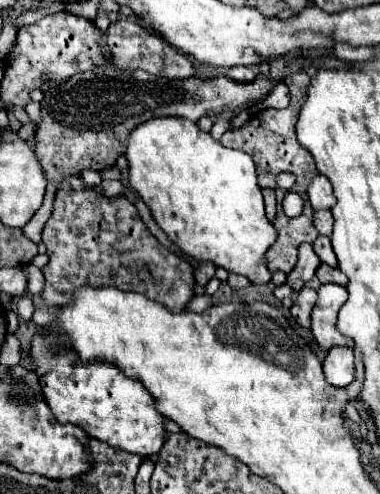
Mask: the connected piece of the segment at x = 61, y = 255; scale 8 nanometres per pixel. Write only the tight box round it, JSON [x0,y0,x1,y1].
[41,176,195,312]

